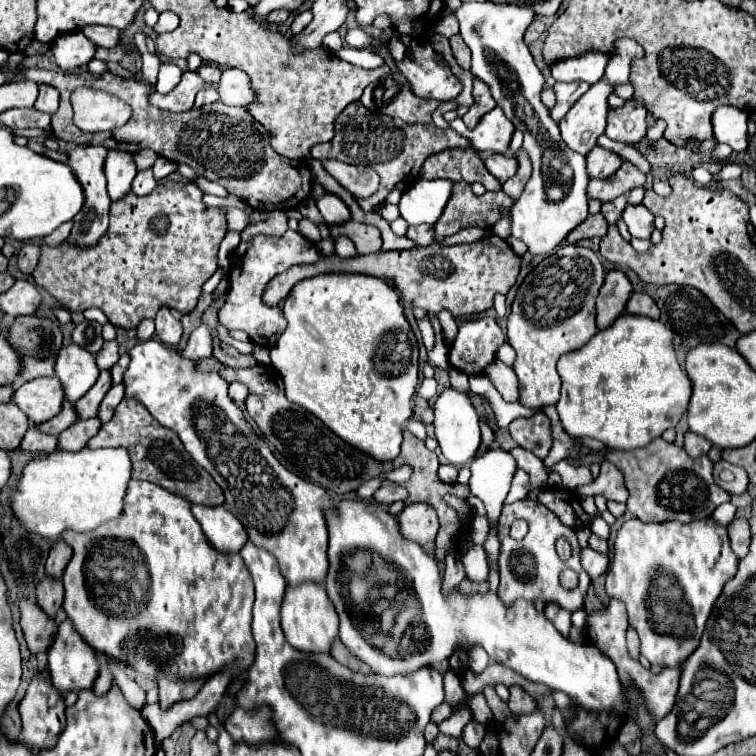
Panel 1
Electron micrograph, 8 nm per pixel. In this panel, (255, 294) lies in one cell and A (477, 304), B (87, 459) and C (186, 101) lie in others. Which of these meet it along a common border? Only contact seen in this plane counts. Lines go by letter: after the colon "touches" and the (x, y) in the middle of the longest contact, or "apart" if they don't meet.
A: touches (281, 274)
B: apart
C: apart

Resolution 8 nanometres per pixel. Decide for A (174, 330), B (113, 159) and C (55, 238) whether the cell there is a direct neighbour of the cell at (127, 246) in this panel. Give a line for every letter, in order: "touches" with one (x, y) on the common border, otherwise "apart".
A: touches (160, 307)
B: touches (121, 197)
C: touches (52, 245)

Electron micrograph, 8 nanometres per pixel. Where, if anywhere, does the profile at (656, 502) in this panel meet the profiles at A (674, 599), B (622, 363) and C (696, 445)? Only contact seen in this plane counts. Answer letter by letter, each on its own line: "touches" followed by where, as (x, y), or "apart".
A: touches (670, 519)
B: touches (635, 448)
C: touches (692, 457)

